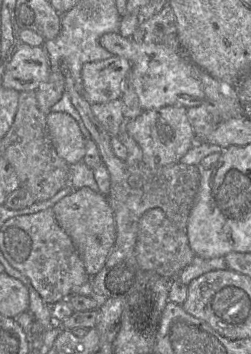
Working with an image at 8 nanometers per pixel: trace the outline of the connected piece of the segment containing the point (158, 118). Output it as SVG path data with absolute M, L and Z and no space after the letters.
M165 106L154 110L144 110L138 117L126 120L124 128L136 141L142 151L142 162L150 167L163 167L179 163L193 147L195 133L187 117L187 108Z

